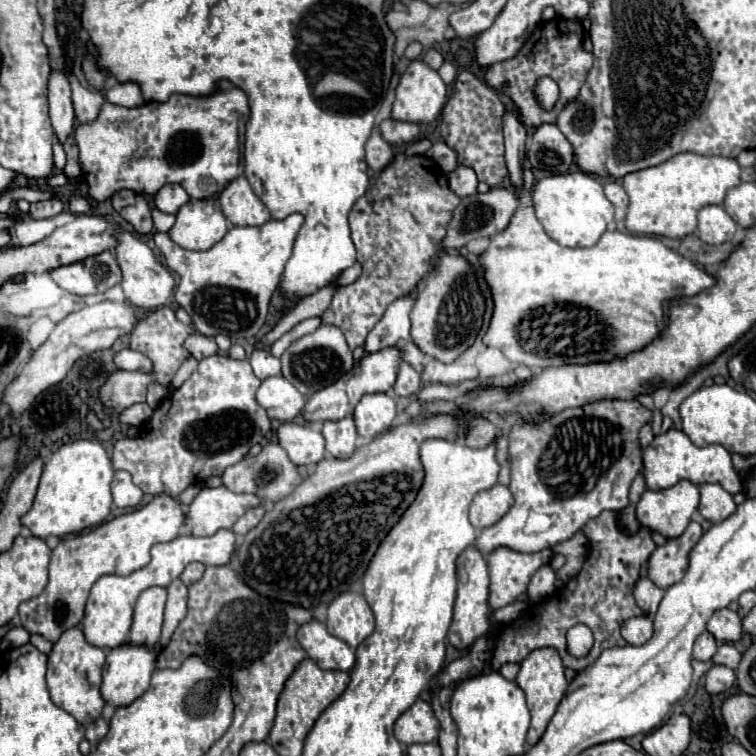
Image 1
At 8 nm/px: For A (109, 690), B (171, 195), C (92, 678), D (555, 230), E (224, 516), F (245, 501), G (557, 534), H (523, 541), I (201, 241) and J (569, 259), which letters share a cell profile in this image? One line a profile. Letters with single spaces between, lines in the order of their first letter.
A
B
C
D
E F
G H
I
J

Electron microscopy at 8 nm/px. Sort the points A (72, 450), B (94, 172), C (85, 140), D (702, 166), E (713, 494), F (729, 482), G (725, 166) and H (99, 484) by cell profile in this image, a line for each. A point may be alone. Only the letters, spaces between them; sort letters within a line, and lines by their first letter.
A H
B C
D G
E
F

